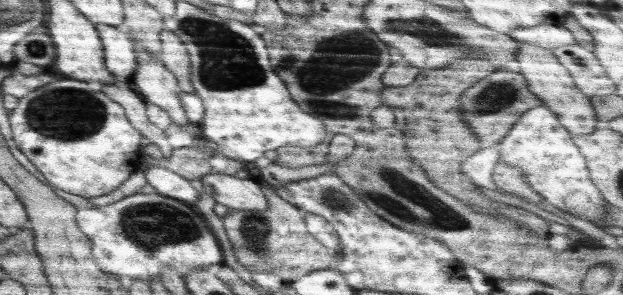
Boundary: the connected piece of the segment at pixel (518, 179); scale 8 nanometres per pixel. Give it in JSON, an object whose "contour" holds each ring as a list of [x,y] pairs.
{"contour":[[[503,161],[495,163],[495,170],[493,170],[493,182],[497,184],[497,188],[509,192],[509,195],[515,196],[519,199],[527,199],[531,202],[539,202],[541,198],[539,193],[536,193],[530,184],[525,182],[524,174],[515,167],[506,165]]]}

